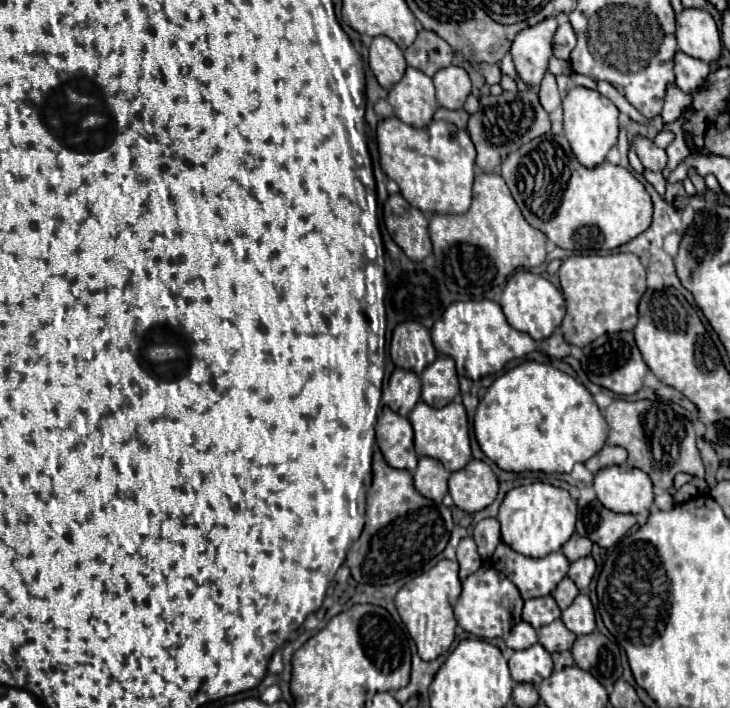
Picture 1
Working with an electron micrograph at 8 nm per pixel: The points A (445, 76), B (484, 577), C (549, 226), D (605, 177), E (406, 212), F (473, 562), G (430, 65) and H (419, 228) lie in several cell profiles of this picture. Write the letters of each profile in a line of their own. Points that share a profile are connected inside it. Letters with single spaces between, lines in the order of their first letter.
A
B
C D
E H
F
G

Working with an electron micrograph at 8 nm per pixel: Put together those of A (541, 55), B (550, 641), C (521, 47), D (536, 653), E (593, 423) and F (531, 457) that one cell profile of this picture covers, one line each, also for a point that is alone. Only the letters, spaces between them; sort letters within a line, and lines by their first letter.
A C
B
D
E F

